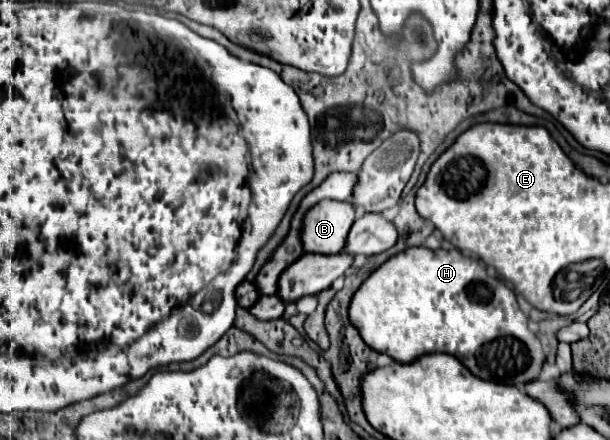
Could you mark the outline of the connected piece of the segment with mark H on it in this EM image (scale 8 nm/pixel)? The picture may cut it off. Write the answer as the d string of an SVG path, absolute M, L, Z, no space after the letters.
M412 247L394 255L354 293L350 321L358 327L366 345L378 353L390 355L398 363L412 363L420 359L420 355L436 351L450 353L476 377L520 389L540 375L546 361L540 339L528 329L528 317L518 309L516 295L500 279L488 275L484 265L476 259L464 257L458 249L430 251L426 247Z

